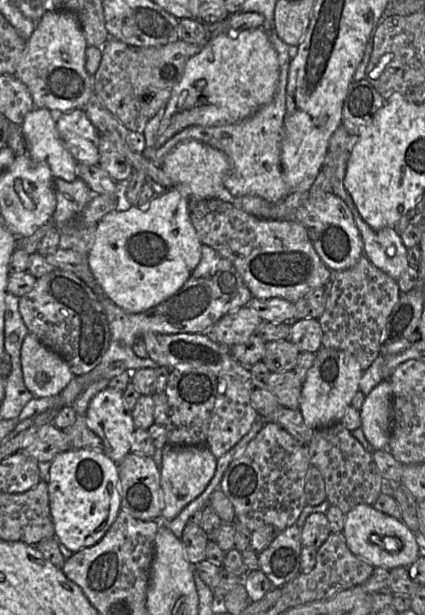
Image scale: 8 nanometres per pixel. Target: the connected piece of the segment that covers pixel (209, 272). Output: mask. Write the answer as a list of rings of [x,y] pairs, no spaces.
[[[201,245],[201,258],[189,279],[171,297],[144,312],[128,313],[116,305],[95,280],[90,268],[84,264],[80,278],[94,291],[107,317],[111,339],[100,363],[89,373],[74,376],[60,394],[51,397],[33,397],[22,409],[18,421],[41,414],[49,409],[60,409],[72,405],[74,400],[91,383],[101,379],[111,380],[124,371],[134,372],[142,368],[157,369],[159,366],[149,357],[140,358],[132,349],[136,339],[145,333],[159,334],[207,333],[225,314],[246,306],[252,294],[244,284],[233,264],[208,245]]]

